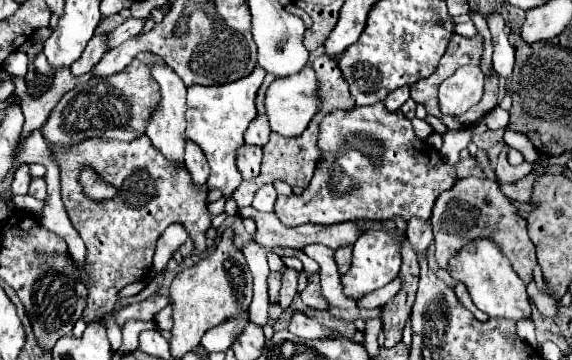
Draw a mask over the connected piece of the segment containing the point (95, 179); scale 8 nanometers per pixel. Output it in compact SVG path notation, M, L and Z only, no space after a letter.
M83 166L79 174L79 182L87 198L93 198L93 200L113 200L115 198L115 186L109 186L109 182L101 180L101 176L97 176L91 166Z

